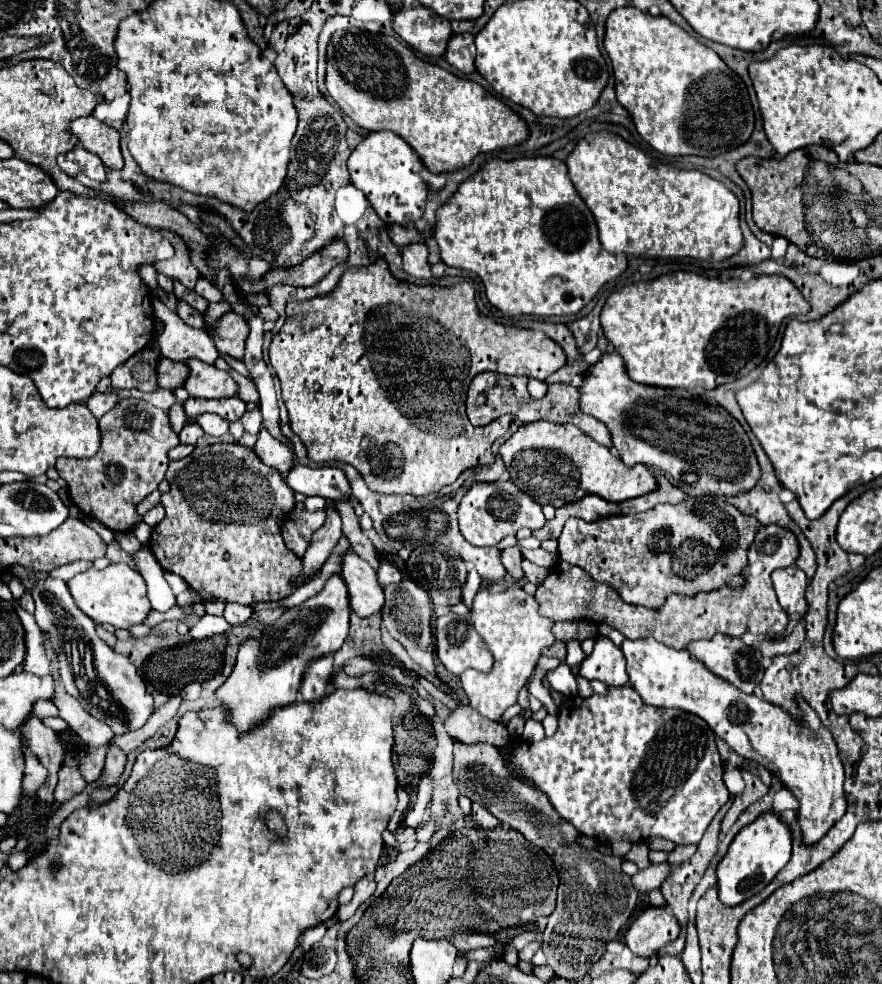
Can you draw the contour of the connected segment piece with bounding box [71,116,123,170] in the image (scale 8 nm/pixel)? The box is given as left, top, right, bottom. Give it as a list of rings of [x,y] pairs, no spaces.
[[[83,116],[71,122],[71,132],[89,152],[97,154],[107,168],[123,168],[123,156],[119,150],[119,130],[95,120],[93,116]]]

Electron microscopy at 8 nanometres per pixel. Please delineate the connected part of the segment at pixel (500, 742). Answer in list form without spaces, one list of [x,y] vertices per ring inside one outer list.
[[[461,704],[445,722],[445,730],[449,736],[459,738],[461,742],[489,742],[497,748],[507,746],[509,732],[499,722],[483,718],[475,708]]]

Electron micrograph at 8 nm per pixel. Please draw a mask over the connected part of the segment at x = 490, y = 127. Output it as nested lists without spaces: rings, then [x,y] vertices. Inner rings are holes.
[[[353,28],[349,32],[335,32],[327,44],[325,86],[331,98],[341,108],[341,112],[347,114],[357,126],[369,132],[377,130],[395,132],[419,154],[425,168],[431,170],[433,174],[463,168],[479,152],[493,152],[505,146],[515,146],[529,138],[525,120],[521,120],[499,98],[491,94],[487,96],[485,88],[481,88],[477,82],[457,78],[455,74],[439,66],[419,60],[407,44],[399,42],[393,36],[385,36],[383,42],[383,36],[379,32],[373,34],[367,30],[367,44],[365,44],[365,30],[361,28]]]

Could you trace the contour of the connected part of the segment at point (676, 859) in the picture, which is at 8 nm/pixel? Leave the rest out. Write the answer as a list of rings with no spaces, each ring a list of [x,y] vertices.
[[[691,844],[691,846],[681,846],[681,848],[677,848],[677,856],[669,856],[669,864],[671,866],[675,866],[675,864],[681,864],[681,862],[685,862],[693,852],[697,850],[697,846],[695,844]]]

